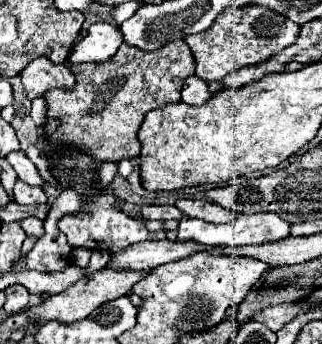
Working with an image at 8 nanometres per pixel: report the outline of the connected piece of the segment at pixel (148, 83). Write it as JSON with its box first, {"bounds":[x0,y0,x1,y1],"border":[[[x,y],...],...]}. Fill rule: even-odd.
{"bounds":[44,40,194,162],"border":[[[176,40],[156,52],[142,52],[122,44],[114,58],[96,64],[72,64],[76,86],[70,90],[54,88],[44,94],[46,122],[56,118],[60,126],[50,134],[50,146],[70,146],[86,150],[96,162],[120,162],[140,154],[136,132],[150,110],[180,100],[184,80],[194,74],[194,58],[184,44]]]}

